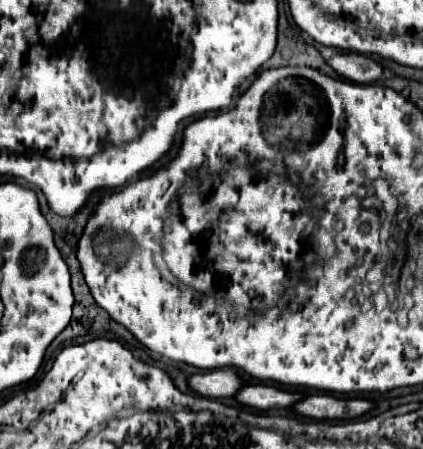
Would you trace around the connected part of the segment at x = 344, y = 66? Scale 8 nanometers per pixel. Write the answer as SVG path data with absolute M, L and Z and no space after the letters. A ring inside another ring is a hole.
M338 53L326 59L326 63L342 77L356 83L372 83L382 75L382 67L378 63L358 53Z

